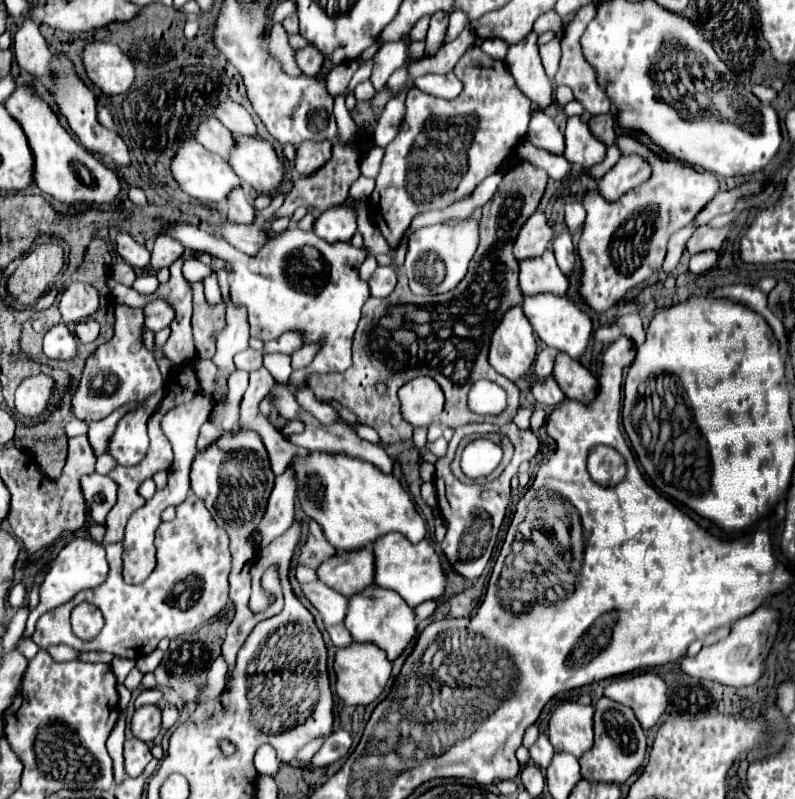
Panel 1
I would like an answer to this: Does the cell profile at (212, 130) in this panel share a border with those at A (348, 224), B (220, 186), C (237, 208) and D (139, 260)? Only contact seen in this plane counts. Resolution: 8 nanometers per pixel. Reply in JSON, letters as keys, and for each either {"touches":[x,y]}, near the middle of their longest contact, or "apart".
{"A":"apart","B":{"touches":[208,149]},"C":"apart","D":"apart"}

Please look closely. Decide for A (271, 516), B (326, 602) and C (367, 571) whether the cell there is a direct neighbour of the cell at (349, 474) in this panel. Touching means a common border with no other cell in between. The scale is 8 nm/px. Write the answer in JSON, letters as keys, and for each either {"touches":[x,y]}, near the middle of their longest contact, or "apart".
{"A":{"touches":[295,482]},"B":"apart","C":{"touches":[354,549]}}

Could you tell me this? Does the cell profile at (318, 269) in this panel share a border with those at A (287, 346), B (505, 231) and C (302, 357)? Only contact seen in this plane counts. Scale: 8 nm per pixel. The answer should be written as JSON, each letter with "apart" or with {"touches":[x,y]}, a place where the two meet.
{"A":{"touches":[288,332]},"B":{"touches":[358,322]},"C":{"touches":[314,355]}}

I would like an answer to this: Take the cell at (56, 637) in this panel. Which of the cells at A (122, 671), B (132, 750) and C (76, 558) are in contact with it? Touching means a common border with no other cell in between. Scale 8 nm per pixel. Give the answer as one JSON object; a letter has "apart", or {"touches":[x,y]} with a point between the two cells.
{"A":{"touches":[125,657]},"B":"apart","C":{"touches":[77,592]}}

